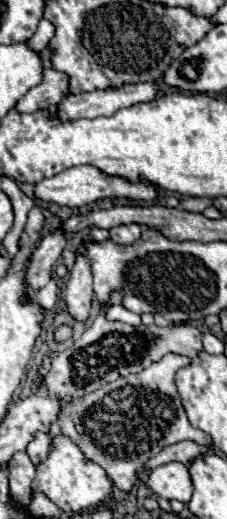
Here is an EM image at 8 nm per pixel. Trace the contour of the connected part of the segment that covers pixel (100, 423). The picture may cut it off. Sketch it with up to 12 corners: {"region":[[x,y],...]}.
{"region":[[169,353],[81,399],[63,401],[27,445],[51,435],[131,491],[165,445],[211,437],[187,421],[173,387],[189,357]]}

